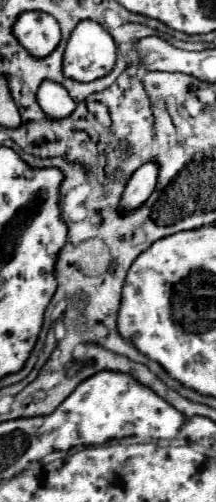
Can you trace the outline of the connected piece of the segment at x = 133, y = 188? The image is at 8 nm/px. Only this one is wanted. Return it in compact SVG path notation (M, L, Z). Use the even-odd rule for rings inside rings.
M147 161L131 175L131 179L125 187L125 193L121 197L123 211L137 209L139 205L143 205L147 201L147 197L153 193L155 185L157 185L157 173L159 173L157 161Z

